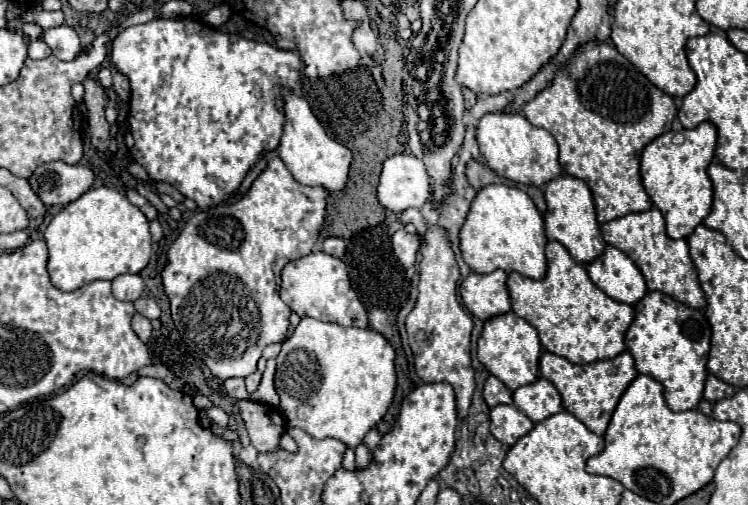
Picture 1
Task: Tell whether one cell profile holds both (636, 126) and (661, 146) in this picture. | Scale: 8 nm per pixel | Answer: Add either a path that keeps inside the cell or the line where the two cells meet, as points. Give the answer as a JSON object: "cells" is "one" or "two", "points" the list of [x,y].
{"cells":"two","points":[[653,206],[652,200],[648,197],[640,177],[642,151],[656,137],[675,128]]}

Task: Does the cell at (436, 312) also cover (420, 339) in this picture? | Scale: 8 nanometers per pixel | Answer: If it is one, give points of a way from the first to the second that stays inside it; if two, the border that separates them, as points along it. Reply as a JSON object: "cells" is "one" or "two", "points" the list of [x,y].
{"cells":"one","points":[[428,328]]}

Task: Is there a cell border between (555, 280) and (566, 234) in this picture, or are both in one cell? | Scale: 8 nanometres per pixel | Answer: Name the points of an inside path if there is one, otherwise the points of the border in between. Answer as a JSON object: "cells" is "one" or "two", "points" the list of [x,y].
{"cells":"two","points":[[549,241],[558,241],[558,243],[564,245],[568,253],[585,266]]}

